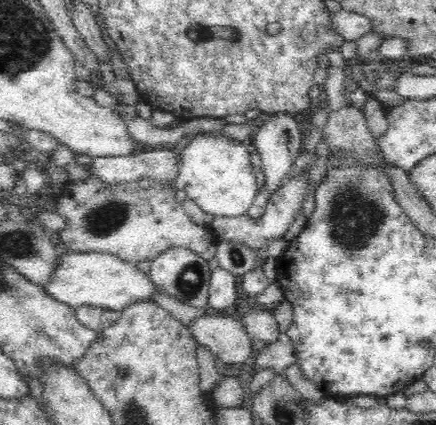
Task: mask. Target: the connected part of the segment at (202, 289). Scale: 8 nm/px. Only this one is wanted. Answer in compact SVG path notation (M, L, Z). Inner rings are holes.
M180 247L167 249L165 253L161 253L159 257L153 259L146 274L153 286L157 286L163 294L171 296L183 305L189 305L189 307L196 307L197 309L208 305L211 275L208 261L196 255L194 251L181 249Z

